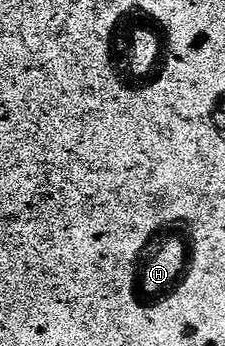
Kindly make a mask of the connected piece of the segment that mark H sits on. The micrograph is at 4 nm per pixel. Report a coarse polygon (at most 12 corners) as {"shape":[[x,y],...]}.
{"shape":[[186,218],[154,226],[134,254],[130,294],[158,310],[198,254]]}

